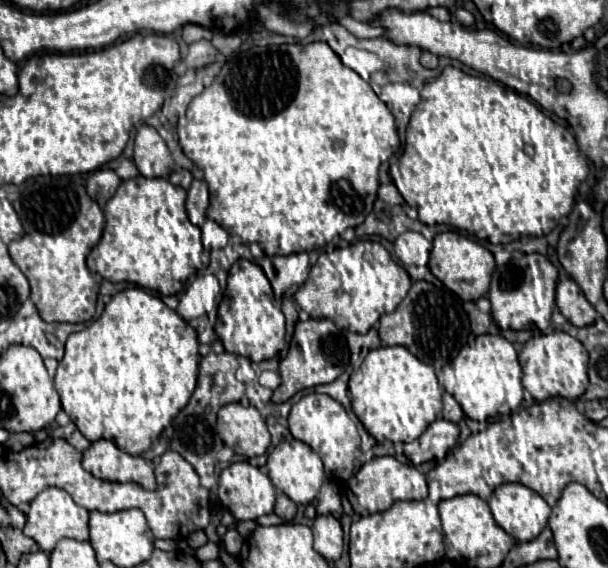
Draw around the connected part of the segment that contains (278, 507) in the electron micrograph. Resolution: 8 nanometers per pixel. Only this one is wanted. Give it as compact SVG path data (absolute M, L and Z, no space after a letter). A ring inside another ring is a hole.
M279 494L277 496L277 502L275 502L275 514L279 516L279 518L283 518L283 520L293 520L295 518L295 514L297 514L297 506L285 496L285 494Z

